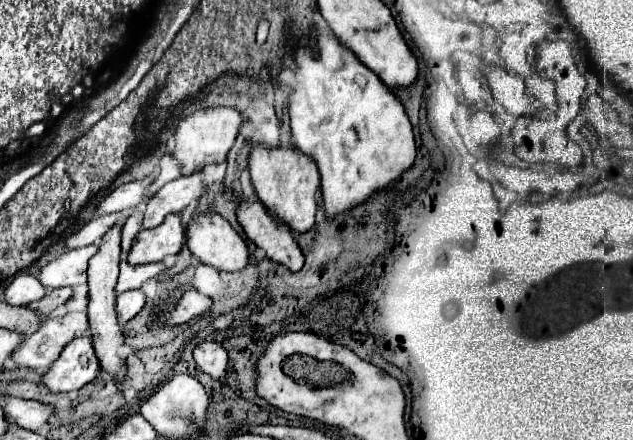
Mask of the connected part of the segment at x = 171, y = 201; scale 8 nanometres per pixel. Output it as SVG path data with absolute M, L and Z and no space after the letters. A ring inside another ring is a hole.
M187 175L179 177L167 185L163 185L145 207L143 217L143 229L157 227L167 213L181 213L185 207L189 207L193 201L199 201L203 195L203 185L199 183L199 175Z

